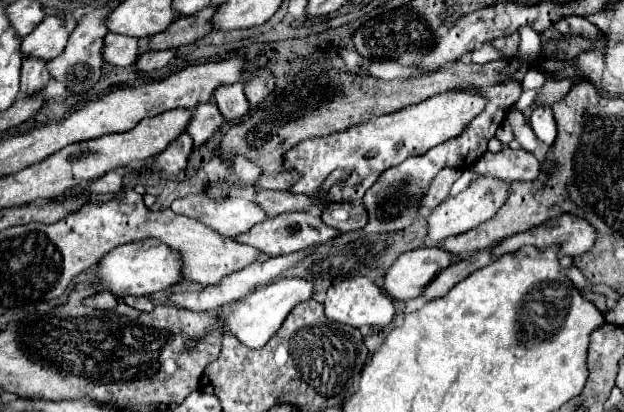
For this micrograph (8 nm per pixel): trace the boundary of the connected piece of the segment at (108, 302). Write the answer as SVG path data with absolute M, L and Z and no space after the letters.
M102 290L102 292L94 294L94 296L90 296L84 304L90 306L90 308L110 310L110 308L114 308L114 304L116 304L116 296L112 296L112 292L108 292L108 290Z

